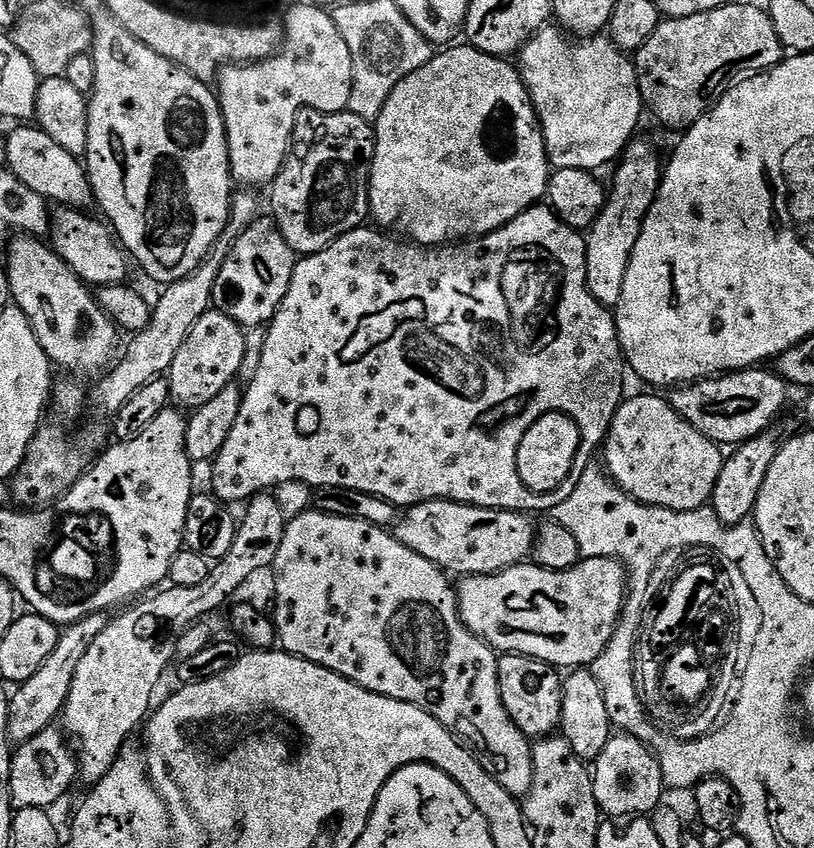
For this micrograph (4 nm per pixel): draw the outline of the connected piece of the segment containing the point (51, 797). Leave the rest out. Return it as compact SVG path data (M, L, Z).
M53 726L42 730L30 742L19 745L12 757L12 769L10 770L10 794L12 795L13 809L43 808L51 809L51 804L56 804L68 792L68 787L78 778L78 760L74 755L74 749L66 739L65 733L59 727Z

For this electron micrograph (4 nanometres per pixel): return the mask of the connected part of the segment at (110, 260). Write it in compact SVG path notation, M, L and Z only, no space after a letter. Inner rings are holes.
M71 206L57 207L50 220L51 247L68 263L72 273L89 286L125 283L129 279L129 257L118 243L111 227L103 219L95 220L88 214L87 211Z

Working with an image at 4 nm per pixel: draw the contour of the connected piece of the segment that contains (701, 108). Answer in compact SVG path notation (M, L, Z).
M730 2L718 10L687 16L681 20L661 19L658 30L646 38L646 42L634 53L640 96L645 109L653 112L668 128L687 130L698 118L702 118L716 104L737 78L755 74L779 64L786 49L781 44L769 13L752 4Z

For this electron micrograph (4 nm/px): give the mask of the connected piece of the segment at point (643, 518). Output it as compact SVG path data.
M590 466L582 474L582 478L578 478L574 494L570 494L570 498L566 498L566 502L562 502L554 510L554 519L556 523L566 526L570 534L574 534L574 538L578 538L581 557L611 556L620 561L628 573L624 613L620 616L610 642L606 642L606 650L598 654L598 658L590 665L590 670L602 686L602 694L606 698L606 714L613 717L619 712L637 714L642 707L642 701L637 697L637 691L632 689L628 656L632 656L632 633L639 620L640 607L649 594L660 561L685 542L696 544L710 539L708 523L713 523L714 517L707 507L693 512L671 512L638 502L632 496L626 495L603 467Z

